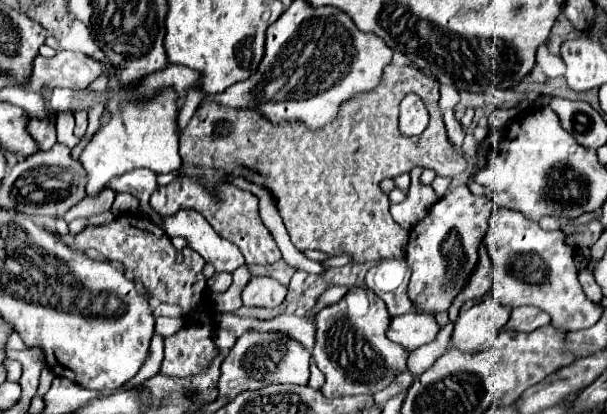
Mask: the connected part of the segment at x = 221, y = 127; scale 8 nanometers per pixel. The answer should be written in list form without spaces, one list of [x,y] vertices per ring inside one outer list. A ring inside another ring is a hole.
[[[388,65],[384,69],[384,79],[380,79],[380,87],[376,87],[376,91],[366,91],[364,95],[356,95],[356,99],[348,99],[348,103],[344,103],[344,109],[340,109],[340,115],[336,115],[336,123],[328,123],[328,127],[320,131],[308,131],[304,123],[280,123],[280,127],[276,127],[272,121],[264,119],[260,111],[230,109],[210,101],[196,109],[190,123],[180,133],[182,175],[200,177],[212,195],[216,195],[216,187],[222,181],[228,183],[230,177],[244,177],[250,183],[268,189],[276,201],[276,209],[286,225],[290,241],[300,251],[320,249],[330,255],[350,253],[356,263],[404,257],[408,231],[396,225],[392,219],[388,211],[390,201],[380,189],[380,181],[410,173],[412,167],[432,169],[440,177],[456,177],[466,169],[466,159],[462,153],[452,149],[448,141],[446,127],[438,111],[438,97],[436,79],[422,75],[422,71],[418,71],[414,65]],[[408,93],[416,93],[430,113],[428,129],[418,137],[400,135],[398,129],[398,105]]]

